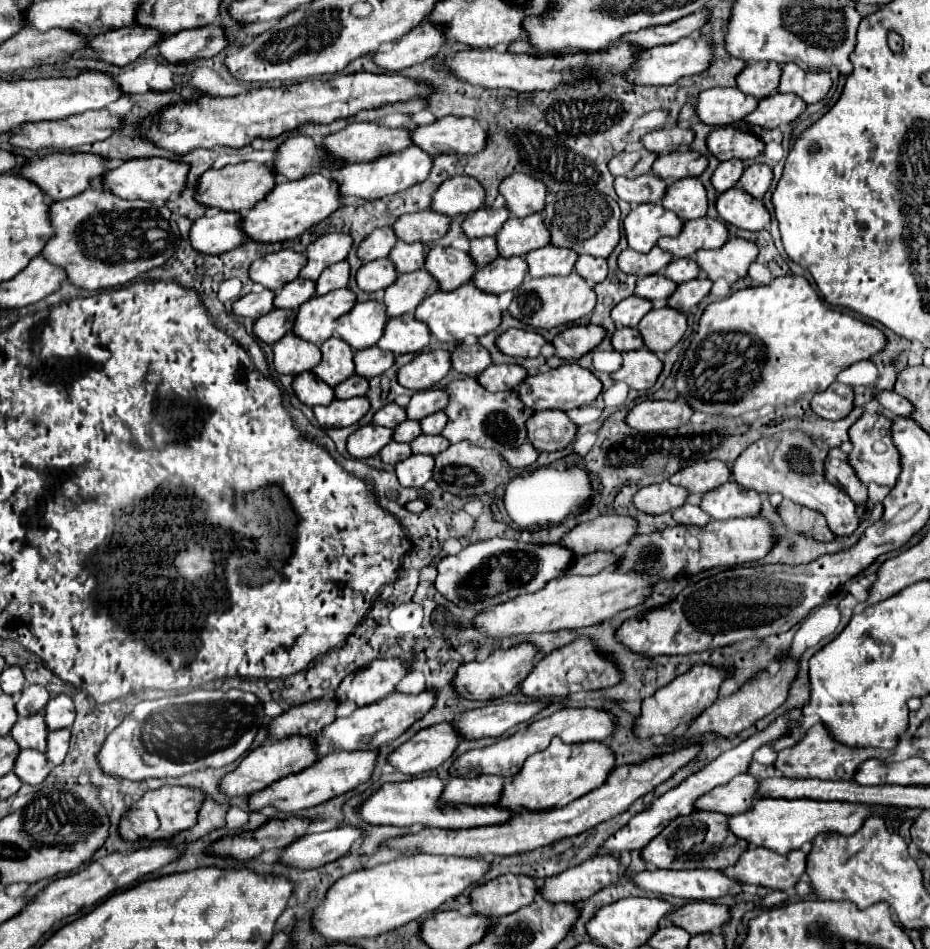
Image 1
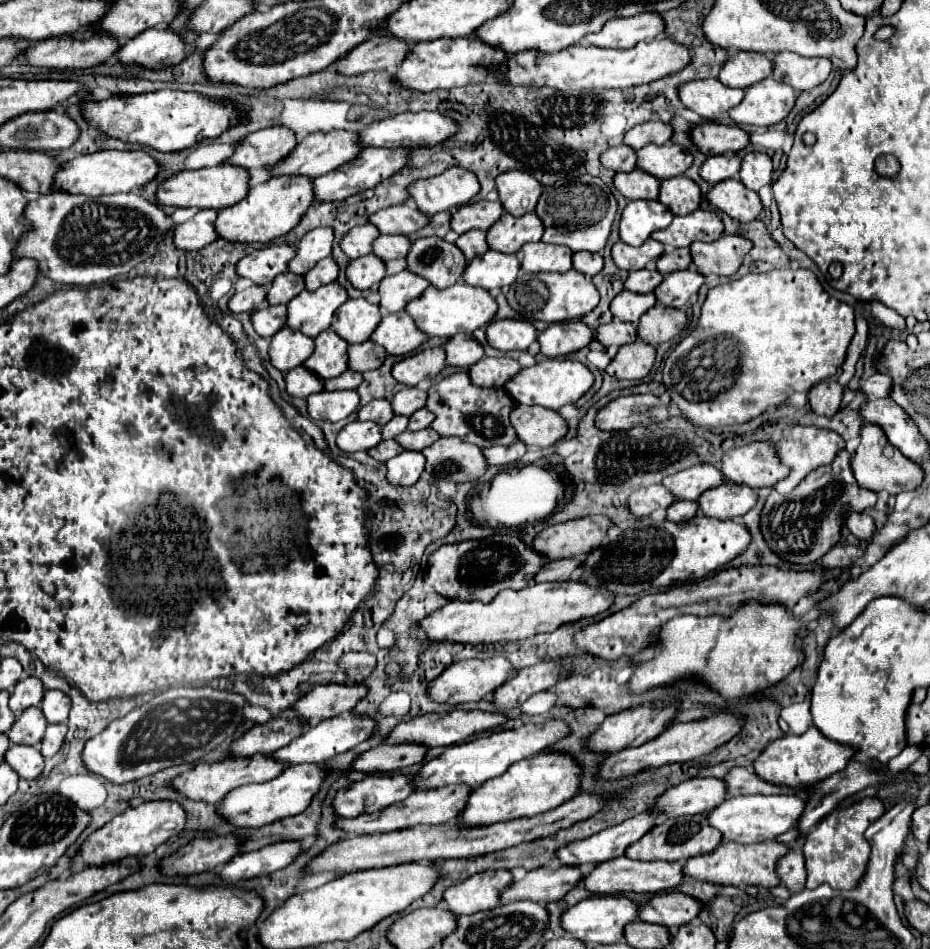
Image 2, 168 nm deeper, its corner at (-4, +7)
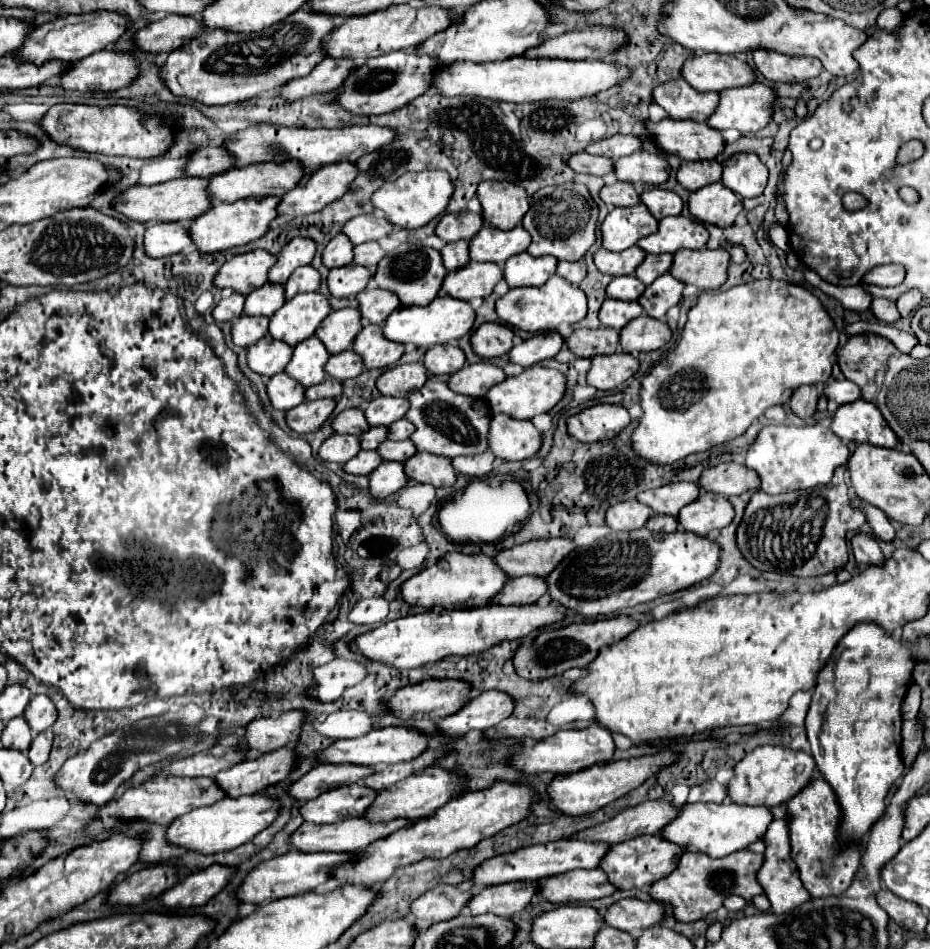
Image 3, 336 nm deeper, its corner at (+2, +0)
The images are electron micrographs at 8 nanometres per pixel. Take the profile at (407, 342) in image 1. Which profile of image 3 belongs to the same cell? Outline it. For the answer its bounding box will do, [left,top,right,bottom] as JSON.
[353,325,405,369]

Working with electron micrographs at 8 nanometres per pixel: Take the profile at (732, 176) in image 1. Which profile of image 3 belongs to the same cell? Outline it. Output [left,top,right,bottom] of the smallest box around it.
[677,161,721,191]

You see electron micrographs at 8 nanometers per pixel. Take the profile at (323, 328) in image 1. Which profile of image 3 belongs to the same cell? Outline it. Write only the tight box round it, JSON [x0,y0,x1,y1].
[269,293,331,347]

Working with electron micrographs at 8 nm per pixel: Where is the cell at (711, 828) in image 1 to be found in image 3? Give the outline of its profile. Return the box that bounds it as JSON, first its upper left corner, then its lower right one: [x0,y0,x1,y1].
[601,835,685,889]

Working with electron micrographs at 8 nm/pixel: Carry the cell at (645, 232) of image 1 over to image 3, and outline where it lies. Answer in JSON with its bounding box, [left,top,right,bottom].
[601,203,657,251]

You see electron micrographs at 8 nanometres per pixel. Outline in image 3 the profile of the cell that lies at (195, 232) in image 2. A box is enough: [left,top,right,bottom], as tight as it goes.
[145,223,193,257]

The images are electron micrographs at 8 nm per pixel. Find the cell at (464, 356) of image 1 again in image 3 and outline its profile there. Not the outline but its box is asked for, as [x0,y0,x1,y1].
[425,345,465,375]

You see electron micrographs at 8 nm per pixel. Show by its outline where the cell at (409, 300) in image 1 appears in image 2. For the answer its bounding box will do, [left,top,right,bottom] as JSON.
[379,272,429,312]

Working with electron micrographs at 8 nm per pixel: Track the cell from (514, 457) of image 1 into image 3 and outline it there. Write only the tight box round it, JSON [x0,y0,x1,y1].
[453,451,495,477]

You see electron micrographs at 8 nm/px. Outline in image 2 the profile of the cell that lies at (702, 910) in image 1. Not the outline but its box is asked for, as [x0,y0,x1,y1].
[639,892,703,930]

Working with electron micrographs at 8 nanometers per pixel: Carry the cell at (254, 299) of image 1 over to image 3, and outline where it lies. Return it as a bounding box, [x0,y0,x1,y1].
[213,293,245,321]

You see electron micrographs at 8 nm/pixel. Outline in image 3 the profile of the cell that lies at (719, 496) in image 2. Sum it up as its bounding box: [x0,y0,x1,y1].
[679,491,735,535]

